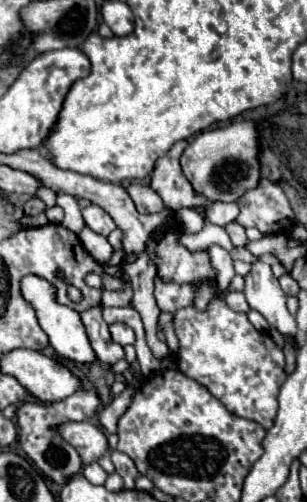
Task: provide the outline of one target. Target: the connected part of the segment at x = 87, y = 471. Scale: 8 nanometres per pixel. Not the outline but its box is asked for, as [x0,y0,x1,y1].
[82,461,106,485]

